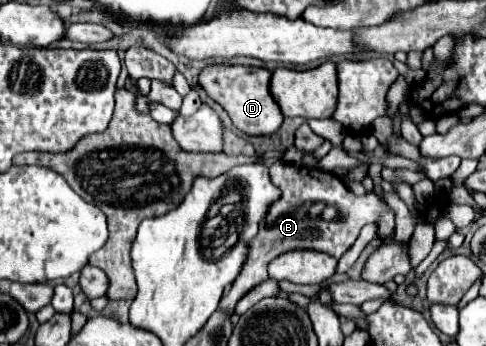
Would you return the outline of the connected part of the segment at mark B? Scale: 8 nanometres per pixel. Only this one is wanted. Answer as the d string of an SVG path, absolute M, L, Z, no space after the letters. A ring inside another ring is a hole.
M275 161L269 169L271 179L277 187L281 187L283 195L273 203L273 207L269 209L265 221L259 225L259 233L257 237L251 241L251 253L239 273L239 277L235 279L231 291L221 299L221 309L233 311L235 303L255 285L259 285L261 281L267 279L267 265L271 259L275 259L277 255L291 251L291 249L315 249L315 251L323 251L333 255L335 259L339 259L359 237L359 231L363 225L367 223L375 223L379 221L379 235L381 237L389 237L395 229L393 223L393 211L381 203L377 199L377 195L367 193L367 195L355 195L337 175L323 171L319 167L301 167L301 165L293 165L293 163L285 163L285 161ZM313 203L325 203L325 205L333 205L337 209L337 217L331 221L325 221L321 217L311 219L309 217L309 205Z

